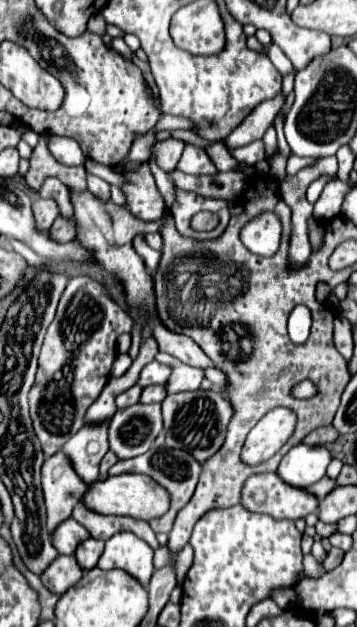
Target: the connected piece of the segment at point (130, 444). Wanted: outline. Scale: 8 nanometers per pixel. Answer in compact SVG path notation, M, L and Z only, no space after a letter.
M161 403L117 409L109 421L109 449L119 459L137 457L153 445L161 429Z

